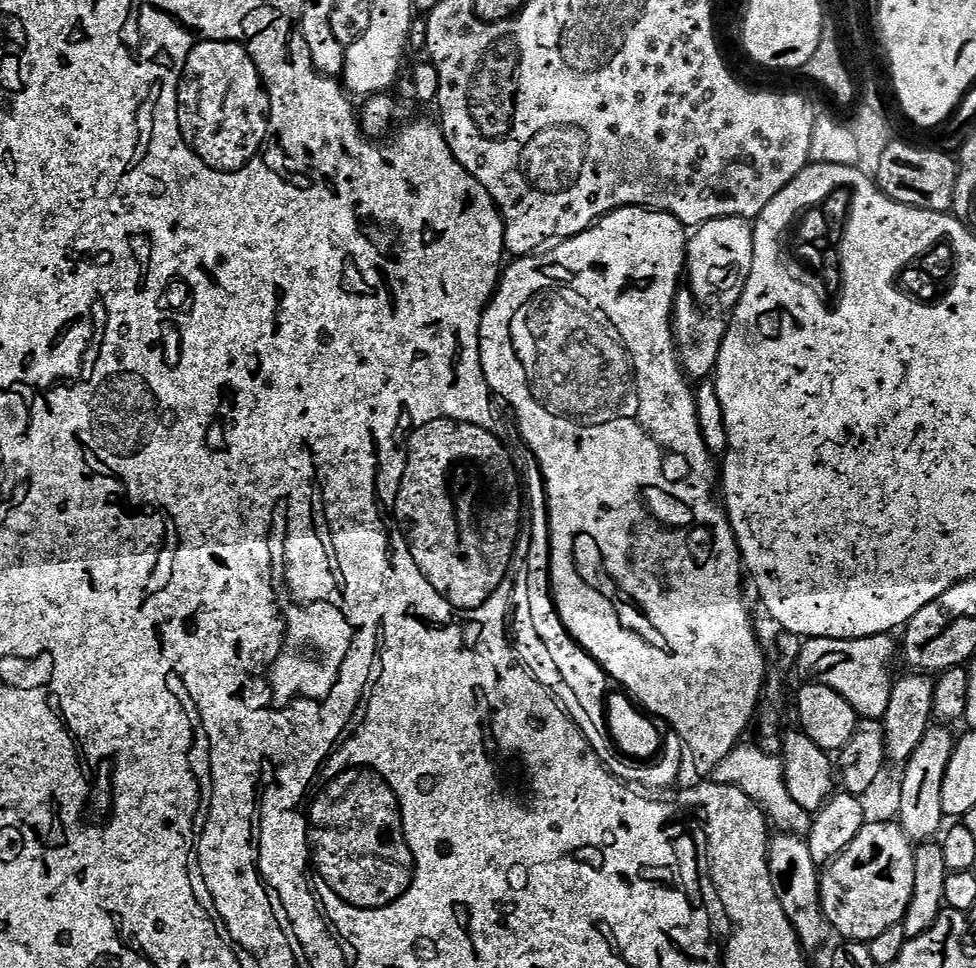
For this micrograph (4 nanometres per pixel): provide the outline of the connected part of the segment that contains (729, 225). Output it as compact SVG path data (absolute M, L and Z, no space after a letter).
M740 216L712 219L701 224L689 237L685 256L689 291L712 312L731 311L741 298L754 262L753 223Z

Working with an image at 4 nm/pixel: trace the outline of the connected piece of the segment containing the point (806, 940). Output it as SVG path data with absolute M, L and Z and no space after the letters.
M791 834L773 835L768 846L768 865L778 902L782 902L782 910L786 910L801 945L808 950L822 947L830 933L830 925L820 901L822 872L814 858L810 858L807 839Z

